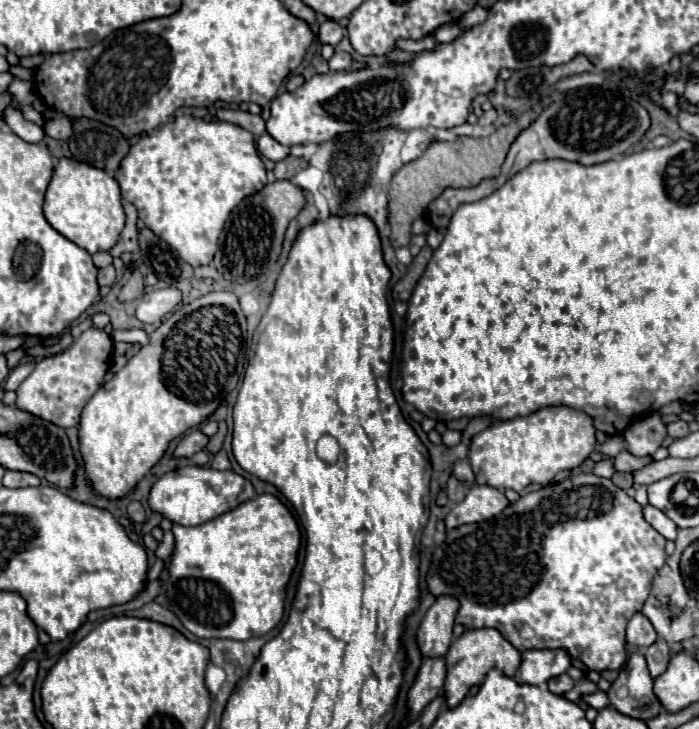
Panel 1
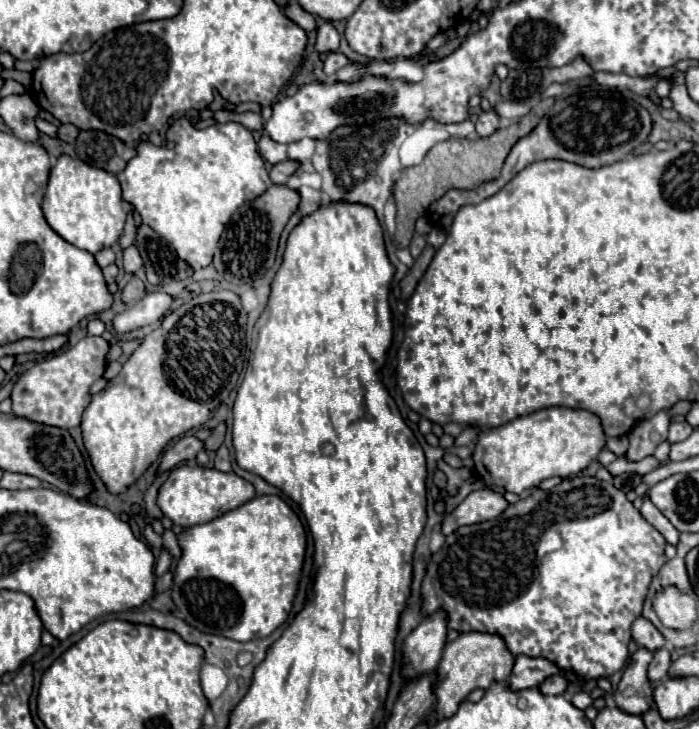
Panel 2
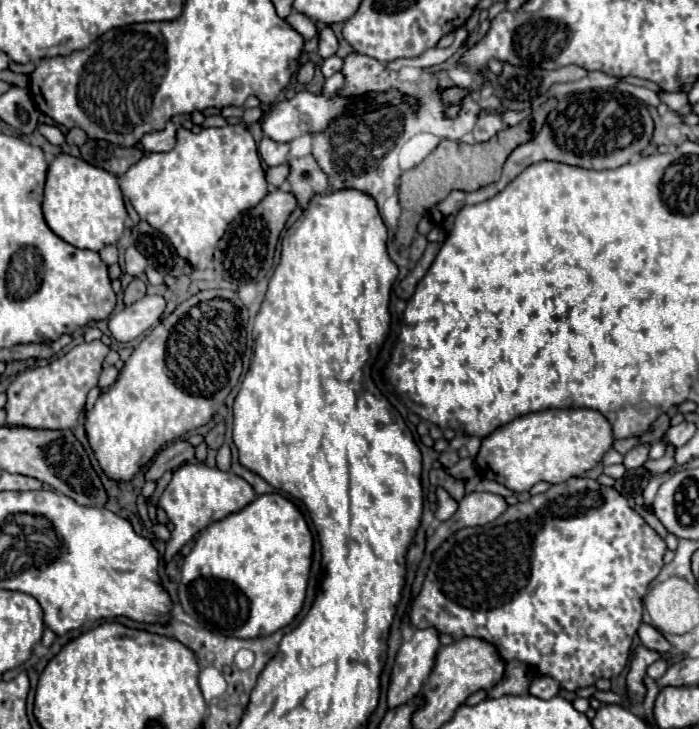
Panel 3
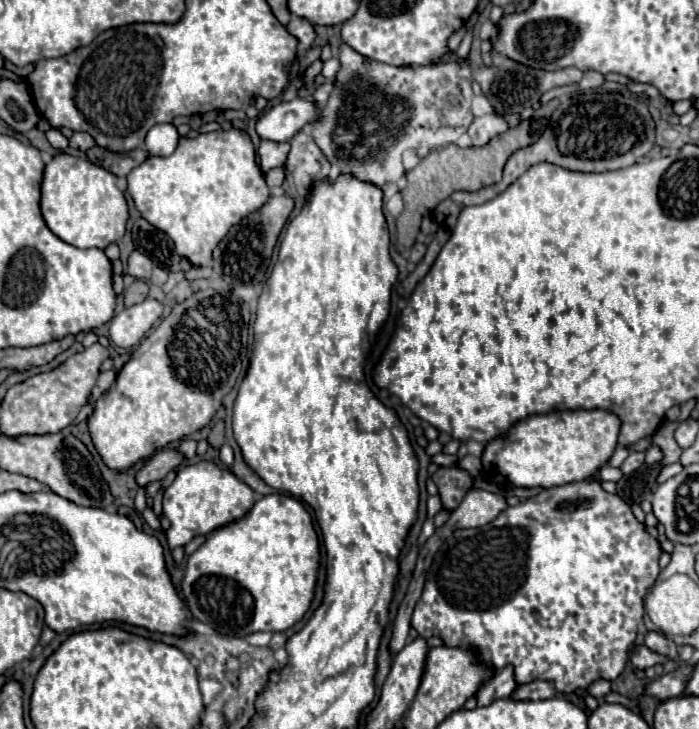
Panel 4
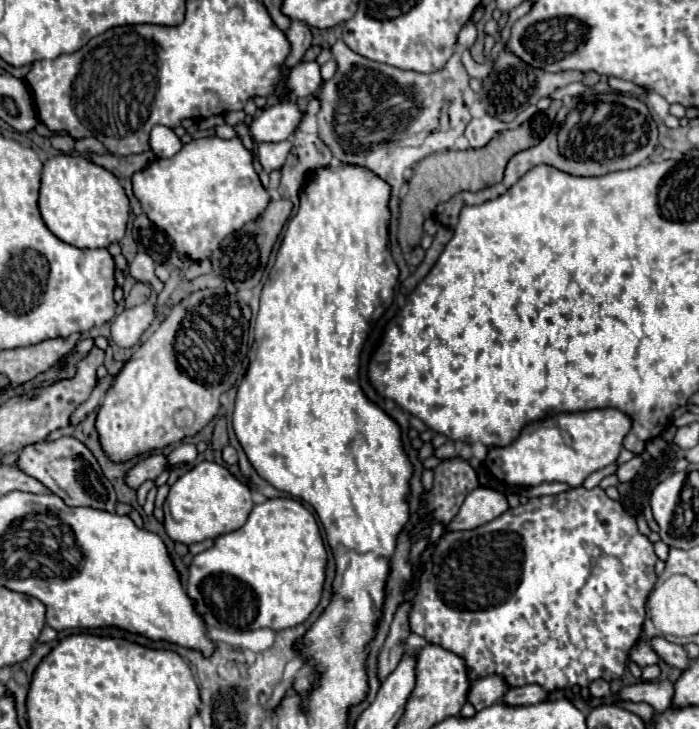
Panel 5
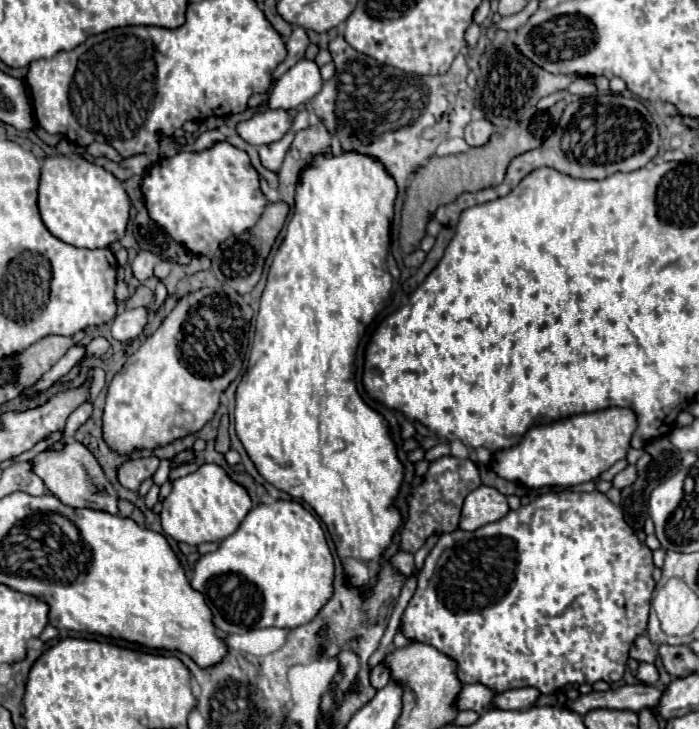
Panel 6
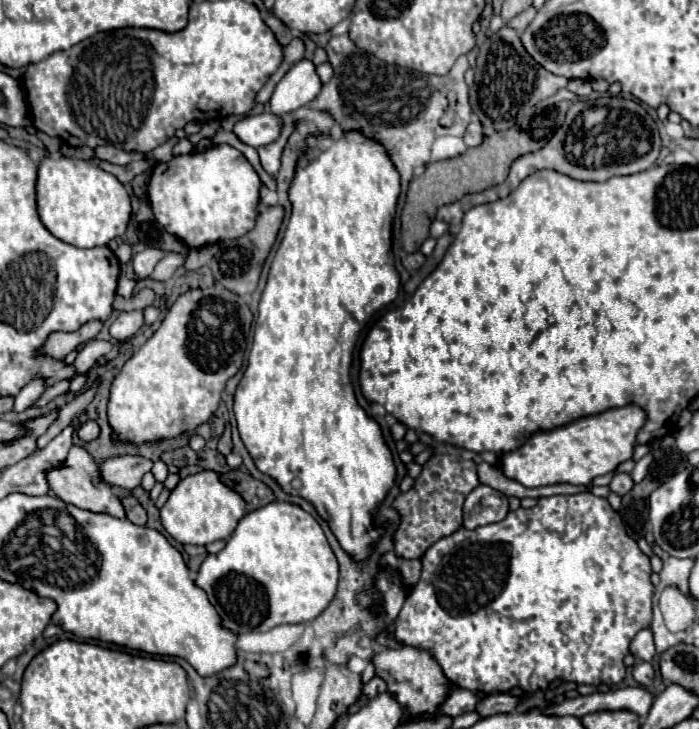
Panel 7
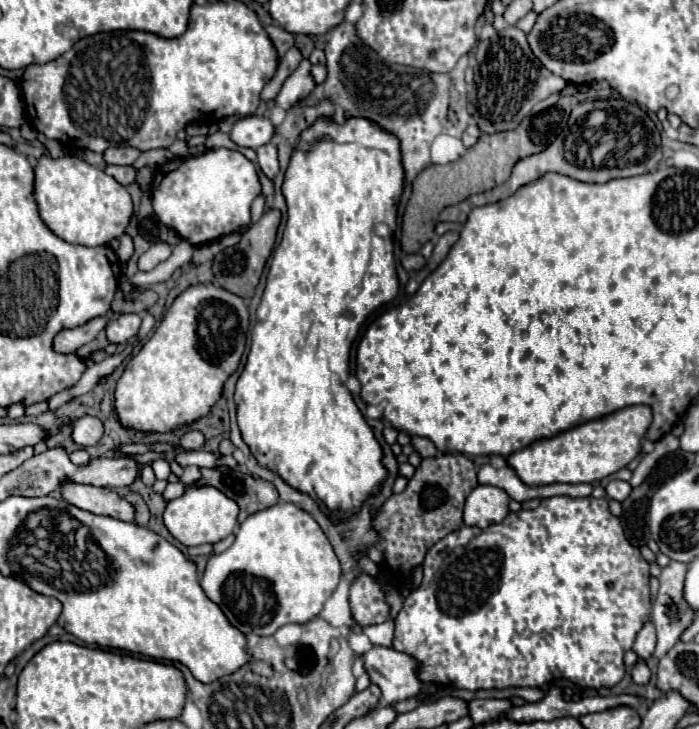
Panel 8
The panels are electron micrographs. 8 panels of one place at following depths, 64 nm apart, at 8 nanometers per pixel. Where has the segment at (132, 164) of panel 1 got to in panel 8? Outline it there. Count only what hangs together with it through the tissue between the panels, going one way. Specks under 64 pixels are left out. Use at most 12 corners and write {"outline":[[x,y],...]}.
{"outline":[[228,148],[154,174],[158,220],[192,246],[250,228],[256,166]]}

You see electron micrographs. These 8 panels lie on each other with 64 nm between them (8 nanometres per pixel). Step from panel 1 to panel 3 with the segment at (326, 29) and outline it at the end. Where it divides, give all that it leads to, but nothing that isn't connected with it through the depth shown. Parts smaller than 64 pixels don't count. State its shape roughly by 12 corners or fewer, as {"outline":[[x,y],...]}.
{"outline":[[330,26],[320,30],[318,54],[322,58],[336,54],[338,40]]}

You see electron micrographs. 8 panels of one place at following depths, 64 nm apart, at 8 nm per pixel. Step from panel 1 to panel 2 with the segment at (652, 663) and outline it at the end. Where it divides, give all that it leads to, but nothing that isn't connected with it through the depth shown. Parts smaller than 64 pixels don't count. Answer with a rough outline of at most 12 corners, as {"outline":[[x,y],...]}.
{"outline":[[670,650],[654,652],[648,678],[660,682],[668,676],[672,660]]}

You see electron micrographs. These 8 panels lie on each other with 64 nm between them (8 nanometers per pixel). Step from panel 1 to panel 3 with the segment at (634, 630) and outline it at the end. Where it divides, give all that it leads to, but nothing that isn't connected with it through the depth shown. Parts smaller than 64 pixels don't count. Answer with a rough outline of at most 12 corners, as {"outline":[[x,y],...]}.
{"outline":[[638,626],[638,638],[660,654],[672,648],[654,626]]}

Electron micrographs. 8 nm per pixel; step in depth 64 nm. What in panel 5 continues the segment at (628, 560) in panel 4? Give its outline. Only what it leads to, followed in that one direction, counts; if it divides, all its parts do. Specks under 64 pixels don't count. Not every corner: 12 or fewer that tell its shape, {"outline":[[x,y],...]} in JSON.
{"outline":[[600,486],[446,532],[410,630],[548,692],[622,676],[658,556]]}

